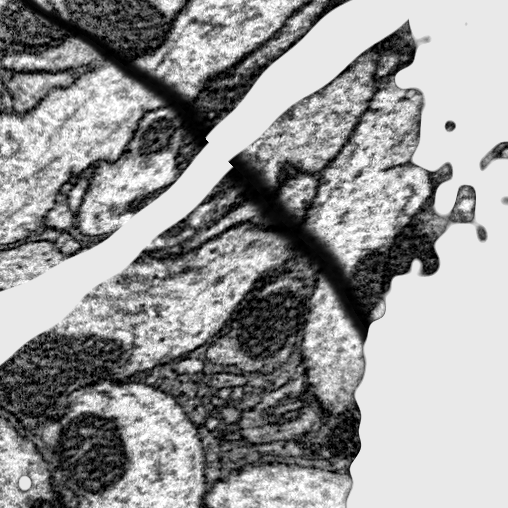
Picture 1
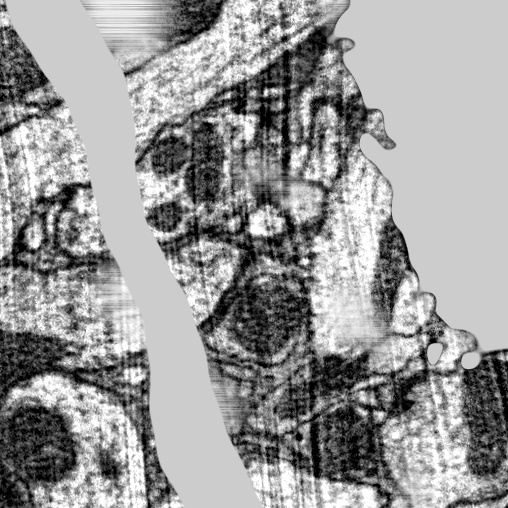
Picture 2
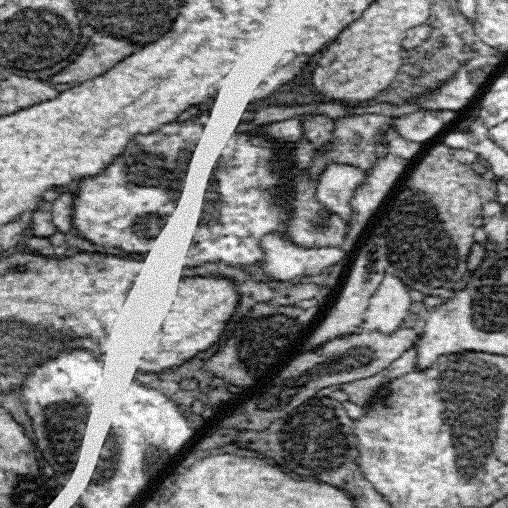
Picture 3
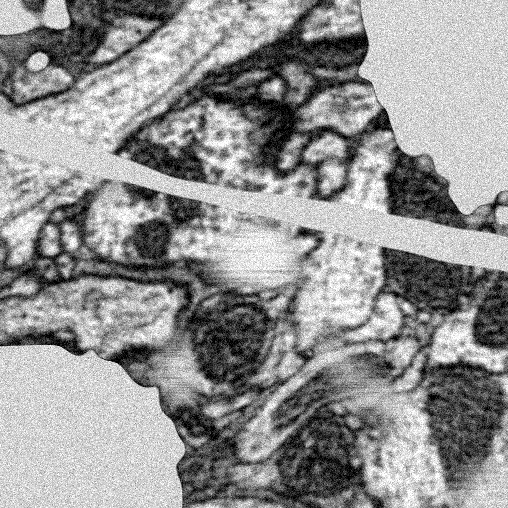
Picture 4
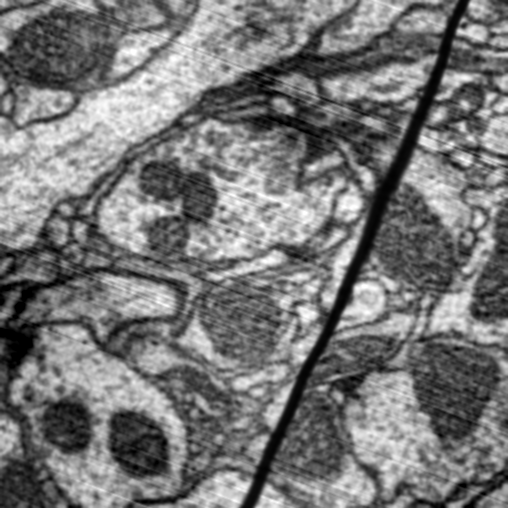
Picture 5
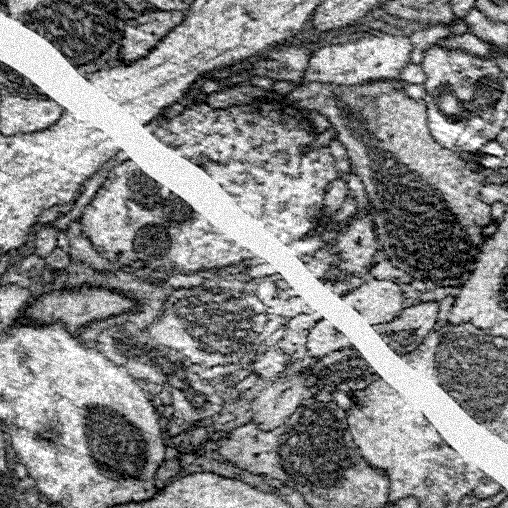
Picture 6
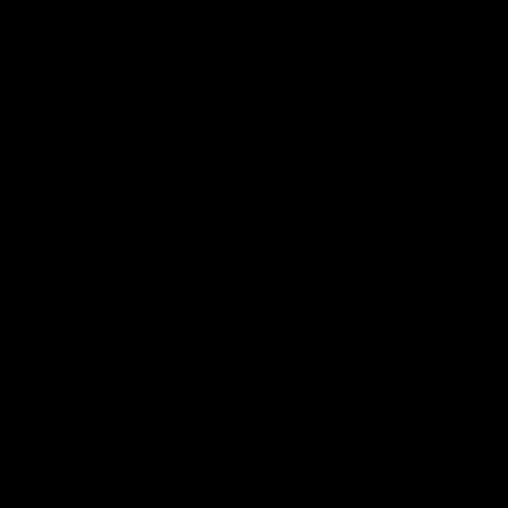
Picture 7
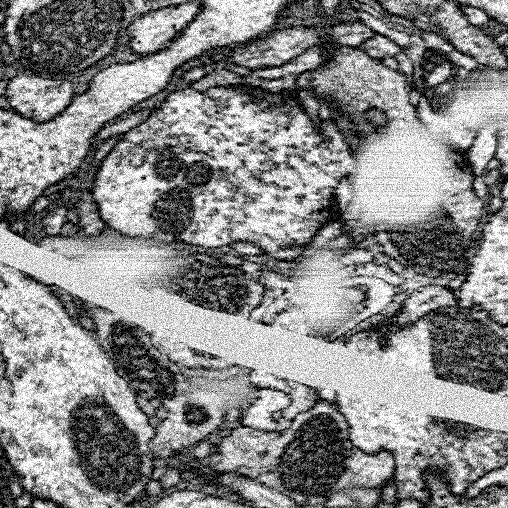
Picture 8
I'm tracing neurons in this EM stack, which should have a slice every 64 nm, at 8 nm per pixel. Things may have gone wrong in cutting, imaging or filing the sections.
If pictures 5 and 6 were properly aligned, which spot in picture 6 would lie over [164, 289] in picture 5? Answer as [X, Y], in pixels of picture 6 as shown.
[147, 291]

